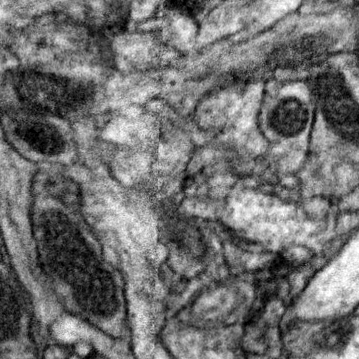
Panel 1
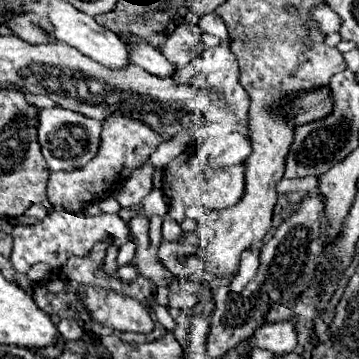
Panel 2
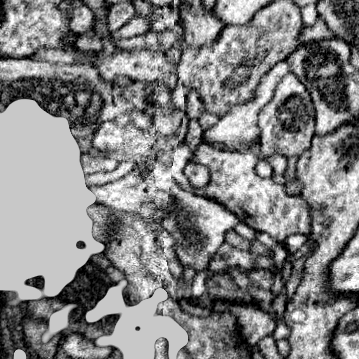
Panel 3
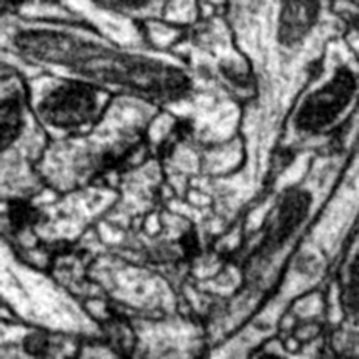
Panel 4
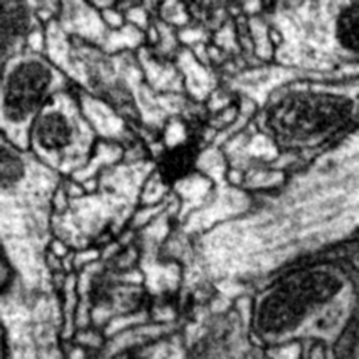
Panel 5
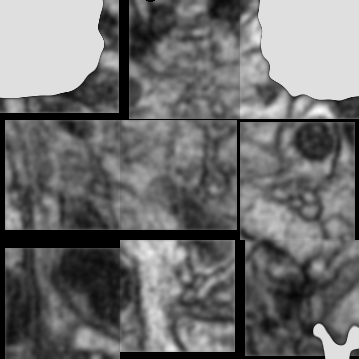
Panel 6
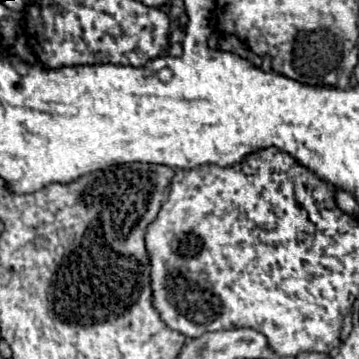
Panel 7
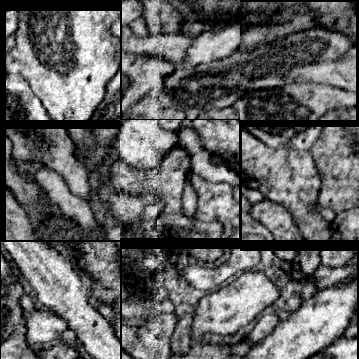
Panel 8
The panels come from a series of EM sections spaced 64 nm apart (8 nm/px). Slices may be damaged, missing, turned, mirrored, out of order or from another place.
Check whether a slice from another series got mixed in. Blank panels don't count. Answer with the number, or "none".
7

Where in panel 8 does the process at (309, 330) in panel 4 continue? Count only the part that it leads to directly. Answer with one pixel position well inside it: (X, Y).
(59, 355)

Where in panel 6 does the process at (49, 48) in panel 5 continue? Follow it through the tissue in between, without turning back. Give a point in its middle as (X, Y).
(251, 103)

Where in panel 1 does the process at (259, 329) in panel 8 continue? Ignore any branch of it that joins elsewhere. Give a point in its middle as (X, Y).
(274, 309)

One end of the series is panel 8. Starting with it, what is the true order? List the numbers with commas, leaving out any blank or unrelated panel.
8, 4, 2, 1, 6, 3, 5

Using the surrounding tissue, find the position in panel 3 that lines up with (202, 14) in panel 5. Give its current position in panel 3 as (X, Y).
(163, 0)

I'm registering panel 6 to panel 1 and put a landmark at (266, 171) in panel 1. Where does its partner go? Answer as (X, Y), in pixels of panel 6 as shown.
(288, 186)

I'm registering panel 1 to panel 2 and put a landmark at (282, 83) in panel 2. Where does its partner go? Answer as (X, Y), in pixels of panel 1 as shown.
(69, 67)

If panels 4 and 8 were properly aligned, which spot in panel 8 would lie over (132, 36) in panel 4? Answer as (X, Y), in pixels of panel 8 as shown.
(217, 45)

